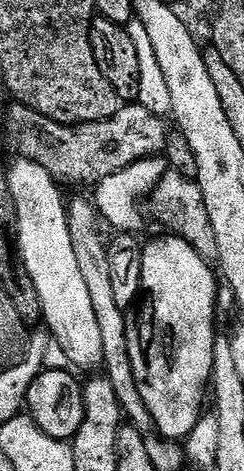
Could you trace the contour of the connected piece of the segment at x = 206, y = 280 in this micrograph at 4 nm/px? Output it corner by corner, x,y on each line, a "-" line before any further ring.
165,233
162,234
162,239
153,239
148,244
147,242
144,244
143,247
143,281
141,282
141,293
139,296
139,302
136,304
135,312
137,311
137,316
132,316
131,319
131,326
129,328
129,332
127,333
127,349
129,350
129,356
131,357
131,369
135,373
135,385
139,389
139,397
143,397
143,405
147,409
147,413
151,418
153,418
153,426
155,428
156,434
160,435
163,439
168,439
170,441
184,441
189,438
189,434
191,433
191,429
195,429
195,425
198,421
200,421
202,414
203,414
203,408
201,406
204,405
205,399
207,403
207,388
210,386
211,380
213,378
213,354
215,353
215,341
219,337
219,331
216,331
215,328
213,328
213,318
217,315
217,279
218,276
215,274
213,276
213,271
210,266
210,264
207,262
204,257
202,257
196,249
194,249
191,244
189,244
187,241
183,241
175,234
172,233

